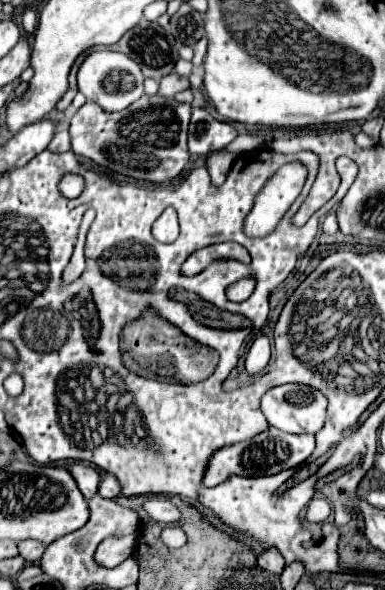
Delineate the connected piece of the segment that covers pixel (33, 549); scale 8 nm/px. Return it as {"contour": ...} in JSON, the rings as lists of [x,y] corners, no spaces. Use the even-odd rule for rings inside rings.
{"contour":[[[31,539],[19,541],[17,545],[19,545],[19,555],[21,555],[27,563],[39,563],[39,559],[41,559],[41,555],[43,555],[43,551],[45,551],[45,545],[43,545],[43,543],[31,541]]]}

